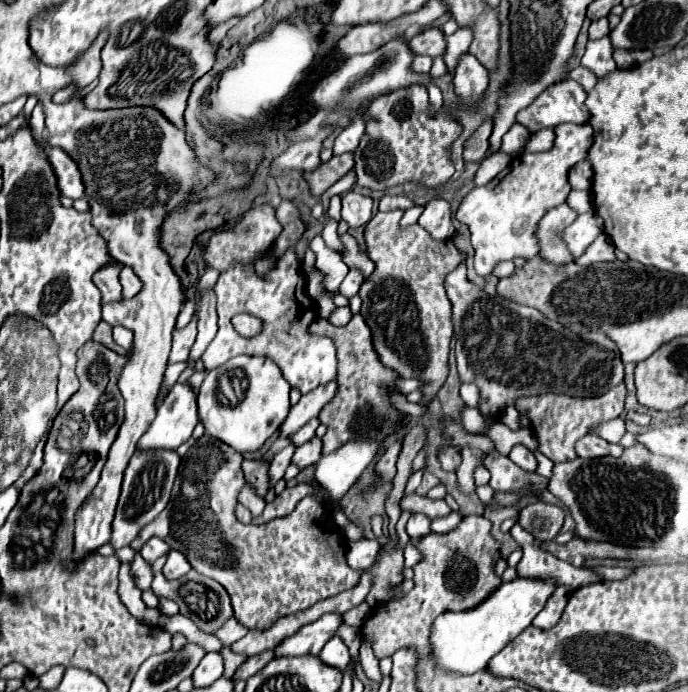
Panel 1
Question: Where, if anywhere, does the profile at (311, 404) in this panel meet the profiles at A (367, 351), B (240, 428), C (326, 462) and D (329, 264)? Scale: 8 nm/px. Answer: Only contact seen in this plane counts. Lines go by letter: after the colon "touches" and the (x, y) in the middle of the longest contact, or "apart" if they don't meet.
A: touches (330, 400)
B: touches (284, 418)
C: apart
D: apart

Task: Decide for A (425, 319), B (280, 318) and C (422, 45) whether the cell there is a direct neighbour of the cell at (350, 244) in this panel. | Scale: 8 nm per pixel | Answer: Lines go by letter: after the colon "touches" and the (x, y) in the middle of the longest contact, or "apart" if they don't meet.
A: touches (372, 261)
B: apart
C: apart

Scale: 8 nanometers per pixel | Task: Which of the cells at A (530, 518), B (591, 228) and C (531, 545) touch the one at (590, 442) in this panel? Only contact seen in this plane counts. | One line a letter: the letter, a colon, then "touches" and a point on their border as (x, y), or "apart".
A: apart
B: apart
C: apart

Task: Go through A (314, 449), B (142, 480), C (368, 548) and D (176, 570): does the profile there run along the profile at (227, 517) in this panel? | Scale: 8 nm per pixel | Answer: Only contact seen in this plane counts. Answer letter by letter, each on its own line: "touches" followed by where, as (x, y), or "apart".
A: apart
B: touches (165, 505)
C: touches (347, 561)
D: touches (184, 555)

